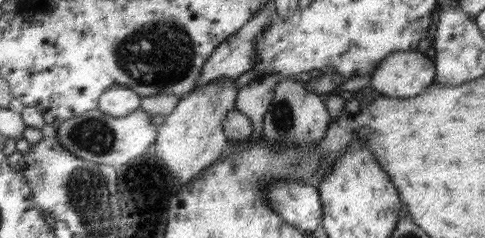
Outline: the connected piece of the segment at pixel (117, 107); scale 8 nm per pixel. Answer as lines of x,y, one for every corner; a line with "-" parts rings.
116,85
100,97
98,110
113,117
128,116
140,109
141,96
128,87

